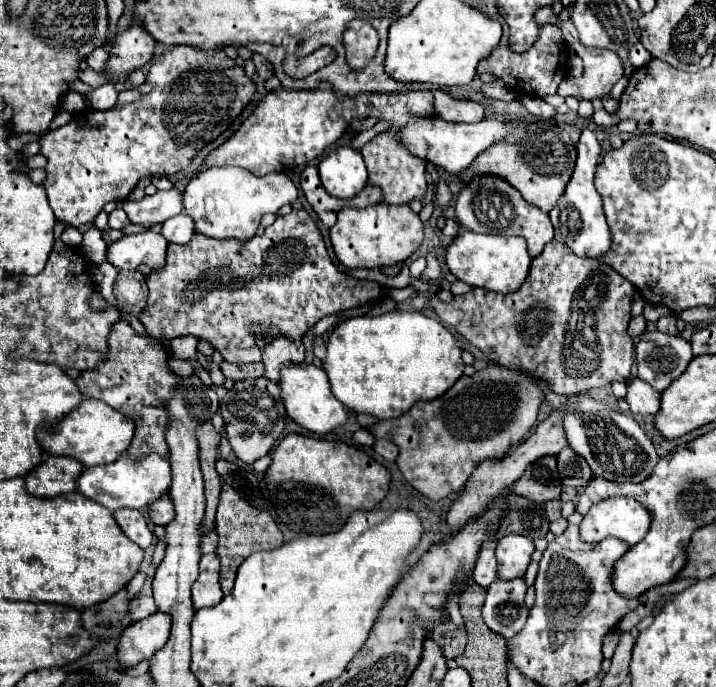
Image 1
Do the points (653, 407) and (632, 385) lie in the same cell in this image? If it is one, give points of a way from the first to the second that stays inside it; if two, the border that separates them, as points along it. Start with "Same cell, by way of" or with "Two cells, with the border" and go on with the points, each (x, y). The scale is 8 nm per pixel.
Same cell, by way of (644, 395)

